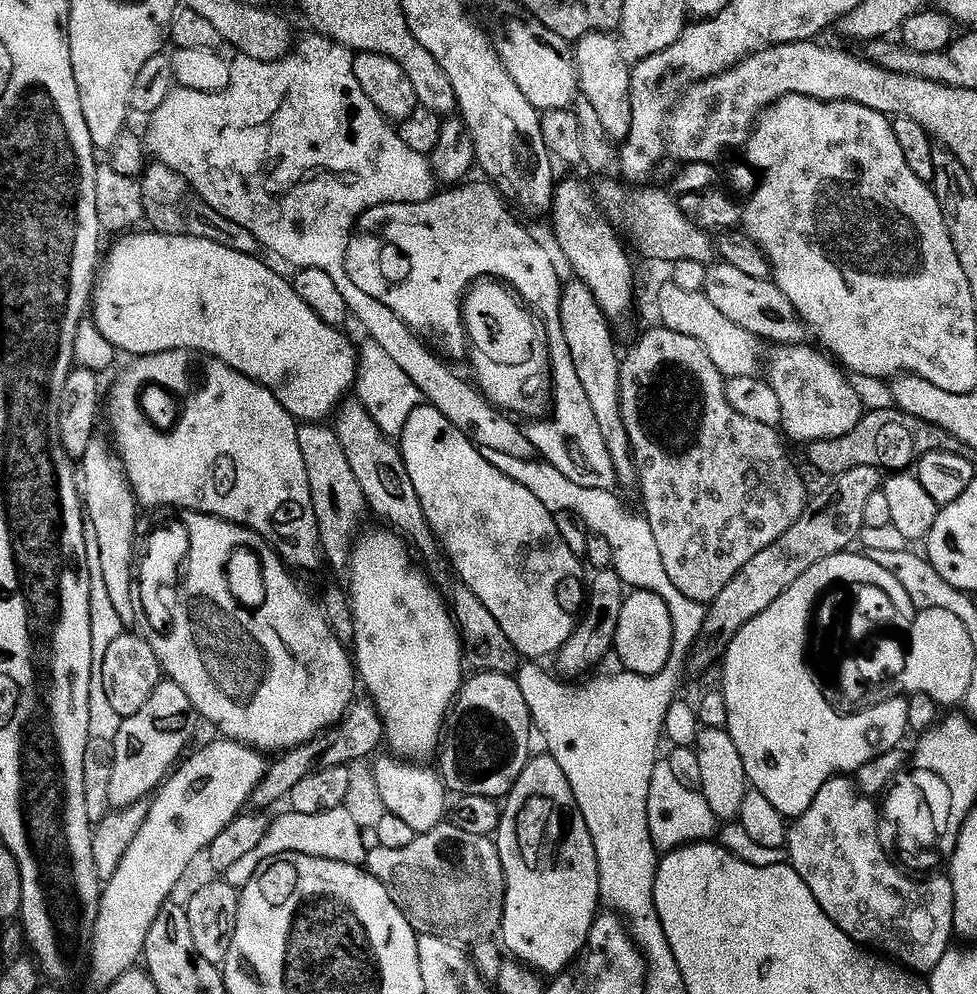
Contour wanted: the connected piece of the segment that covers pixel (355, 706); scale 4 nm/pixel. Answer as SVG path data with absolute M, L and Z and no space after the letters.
M367 698L353 699L349 704L347 712L340 717L338 723L321 732L319 736L312 737L306 744L297 744L295 748L290 748L279 753L280 758L276 765L269 767L265 771L264 779L256 783L256 788L252 791L251 803L257 809L267 809L267 804L276 804L287 797L290 790L294 790L294 785L306 774L317 772L326 766L338 766L339 764L350 765L356 760L363 760L371 757L371 752L379 744L382 744L384 724L380 721L376 707Z

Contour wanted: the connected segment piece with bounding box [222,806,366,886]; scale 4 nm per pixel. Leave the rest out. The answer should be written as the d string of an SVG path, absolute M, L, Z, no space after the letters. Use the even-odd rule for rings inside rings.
M344 807L334 810L322 810L322 814L302 814L284 810L277 820L273 819L268 825L268 833L254 846L254 850L238 858L229 868L223 869L222 879L228 884L243 886L256 875L258 869L265 862L278 856L284 856L287 852L298 854L310 854L318 858L334 858L342 862L363 865L366 860L365 833L361 826L347 813Z

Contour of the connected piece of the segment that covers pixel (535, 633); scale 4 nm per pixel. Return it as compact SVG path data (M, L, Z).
M421 402L414 406L410 414L407 415L406 422L398 435L398 449L406 474L409 475L418 502L421 504L422 514L436 537L443 555L445 557L448 555L448 560L452 563L453 570L458 574L456 575L458 580L477 596L478 601L482 602L487 610L490 610L490 614L494 616L495 621L501 626L502 632L506 634L506 637L509 638L521 657L540 658L536 656L548 655L548 657L551 657L557 653L574 630L578 617L585 606L586 568L582 563L581 557L576 556L574 550L570 550L570 546L566 546L562 534L558 534L554 513L546 506L542 506L542 502L538 502L538 498L534 498L534 494L530 494L530 490L526 490L526 486L521 486L519 482L514 482L514 478L506 478L506 474L502 474L502 470L494 470L494 466L490 466L490 462L486 462L486 458L482 458L480 448L472 444L470 438L462 434L457 426L452 425L430 403Z

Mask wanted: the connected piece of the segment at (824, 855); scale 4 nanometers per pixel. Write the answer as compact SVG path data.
M847 775L831 776L818 790L818 794L814 794L804 813L787 825L786 860L792 865L798 878L802 878L806 886L810 886L810 894L814 894L818 906L822 906L827 916L851 940L899 962L917 974L928 974L949 949L948 939L953 939L954 936L954 895L951 893L951 882L944 874L928 876L925 880L911 880L903 867L895 868L880 845L880 832L876 829L878 808L872 804L875 803Z

